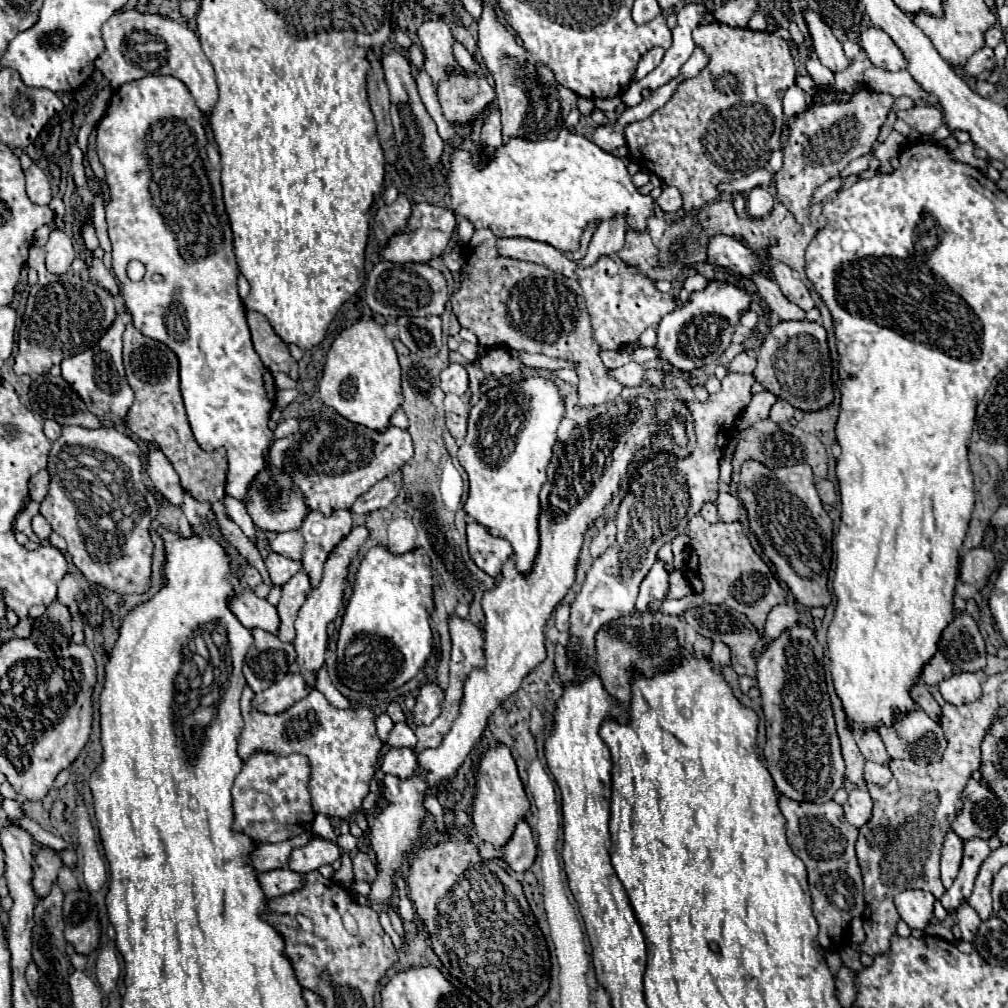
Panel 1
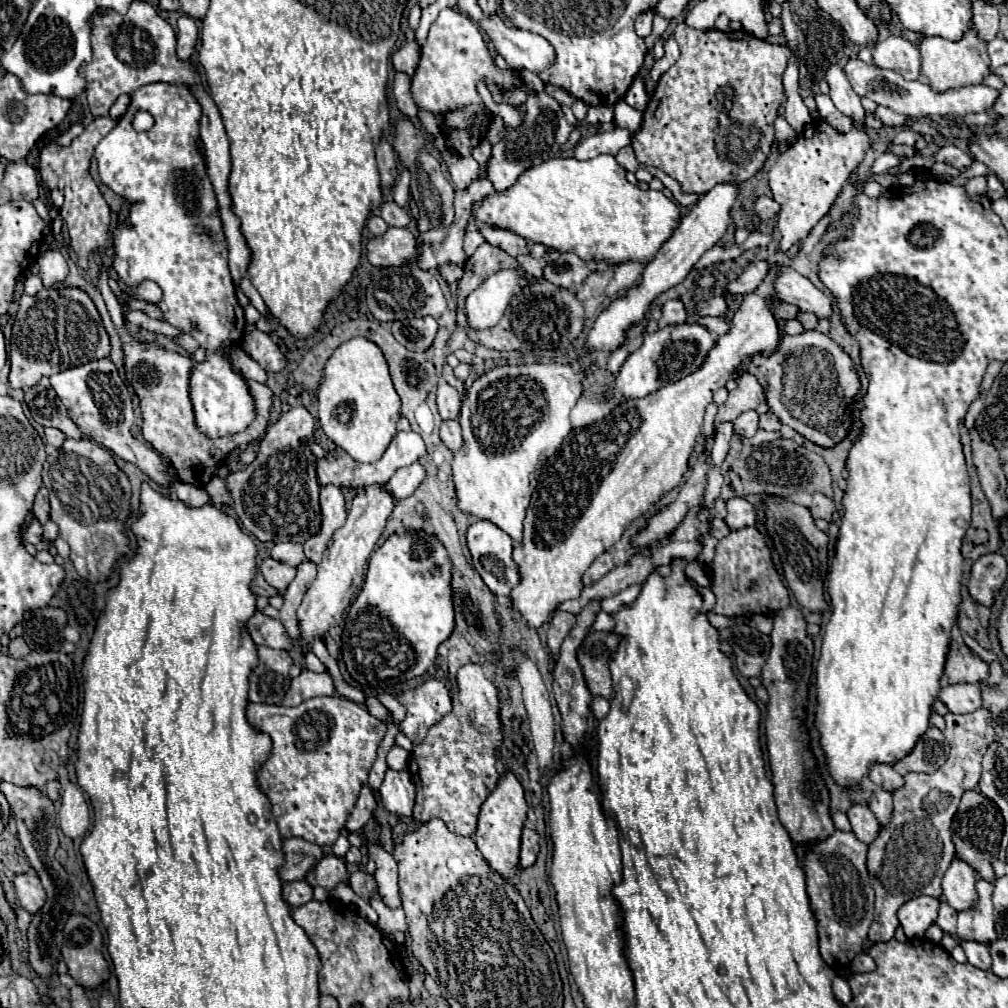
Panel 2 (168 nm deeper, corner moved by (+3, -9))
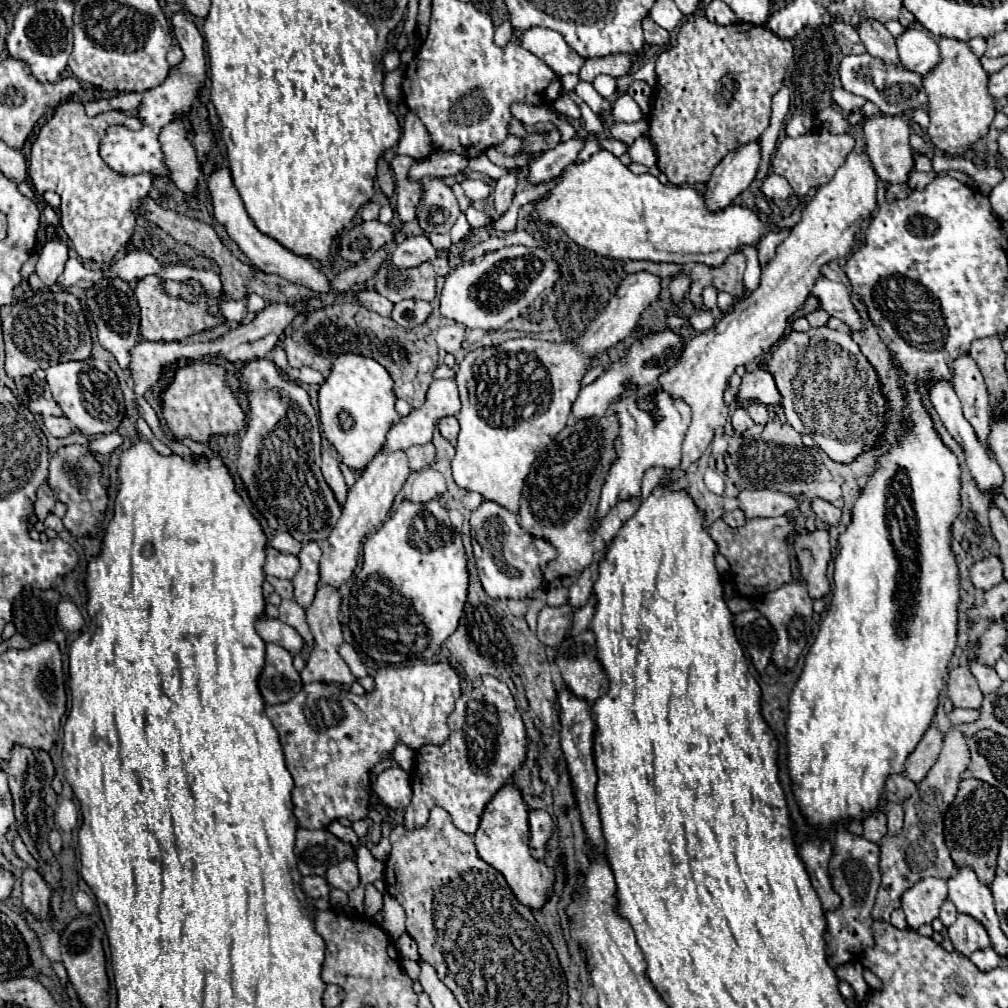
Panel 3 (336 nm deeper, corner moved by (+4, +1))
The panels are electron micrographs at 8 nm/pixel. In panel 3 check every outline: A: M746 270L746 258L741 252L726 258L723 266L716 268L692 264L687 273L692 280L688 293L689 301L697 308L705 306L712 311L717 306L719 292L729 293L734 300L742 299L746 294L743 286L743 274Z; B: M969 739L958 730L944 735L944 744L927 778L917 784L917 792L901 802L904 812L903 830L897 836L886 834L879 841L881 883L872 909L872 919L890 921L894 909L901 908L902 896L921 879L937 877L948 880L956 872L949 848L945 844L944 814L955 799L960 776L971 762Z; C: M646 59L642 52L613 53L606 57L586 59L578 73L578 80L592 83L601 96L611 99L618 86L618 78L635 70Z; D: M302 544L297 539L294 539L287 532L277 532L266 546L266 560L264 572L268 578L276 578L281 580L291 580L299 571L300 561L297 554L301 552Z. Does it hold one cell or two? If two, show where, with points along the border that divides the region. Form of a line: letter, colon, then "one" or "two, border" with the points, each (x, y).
A: two, border (719, 291), (713, 286), (707, 286), (701, 293), (702, 305)
B: one
C: two, border (617, 78), (610, 74), (600, 73), (592, 82)
D: two, border (269, 545), (281, 552), (296, 556)

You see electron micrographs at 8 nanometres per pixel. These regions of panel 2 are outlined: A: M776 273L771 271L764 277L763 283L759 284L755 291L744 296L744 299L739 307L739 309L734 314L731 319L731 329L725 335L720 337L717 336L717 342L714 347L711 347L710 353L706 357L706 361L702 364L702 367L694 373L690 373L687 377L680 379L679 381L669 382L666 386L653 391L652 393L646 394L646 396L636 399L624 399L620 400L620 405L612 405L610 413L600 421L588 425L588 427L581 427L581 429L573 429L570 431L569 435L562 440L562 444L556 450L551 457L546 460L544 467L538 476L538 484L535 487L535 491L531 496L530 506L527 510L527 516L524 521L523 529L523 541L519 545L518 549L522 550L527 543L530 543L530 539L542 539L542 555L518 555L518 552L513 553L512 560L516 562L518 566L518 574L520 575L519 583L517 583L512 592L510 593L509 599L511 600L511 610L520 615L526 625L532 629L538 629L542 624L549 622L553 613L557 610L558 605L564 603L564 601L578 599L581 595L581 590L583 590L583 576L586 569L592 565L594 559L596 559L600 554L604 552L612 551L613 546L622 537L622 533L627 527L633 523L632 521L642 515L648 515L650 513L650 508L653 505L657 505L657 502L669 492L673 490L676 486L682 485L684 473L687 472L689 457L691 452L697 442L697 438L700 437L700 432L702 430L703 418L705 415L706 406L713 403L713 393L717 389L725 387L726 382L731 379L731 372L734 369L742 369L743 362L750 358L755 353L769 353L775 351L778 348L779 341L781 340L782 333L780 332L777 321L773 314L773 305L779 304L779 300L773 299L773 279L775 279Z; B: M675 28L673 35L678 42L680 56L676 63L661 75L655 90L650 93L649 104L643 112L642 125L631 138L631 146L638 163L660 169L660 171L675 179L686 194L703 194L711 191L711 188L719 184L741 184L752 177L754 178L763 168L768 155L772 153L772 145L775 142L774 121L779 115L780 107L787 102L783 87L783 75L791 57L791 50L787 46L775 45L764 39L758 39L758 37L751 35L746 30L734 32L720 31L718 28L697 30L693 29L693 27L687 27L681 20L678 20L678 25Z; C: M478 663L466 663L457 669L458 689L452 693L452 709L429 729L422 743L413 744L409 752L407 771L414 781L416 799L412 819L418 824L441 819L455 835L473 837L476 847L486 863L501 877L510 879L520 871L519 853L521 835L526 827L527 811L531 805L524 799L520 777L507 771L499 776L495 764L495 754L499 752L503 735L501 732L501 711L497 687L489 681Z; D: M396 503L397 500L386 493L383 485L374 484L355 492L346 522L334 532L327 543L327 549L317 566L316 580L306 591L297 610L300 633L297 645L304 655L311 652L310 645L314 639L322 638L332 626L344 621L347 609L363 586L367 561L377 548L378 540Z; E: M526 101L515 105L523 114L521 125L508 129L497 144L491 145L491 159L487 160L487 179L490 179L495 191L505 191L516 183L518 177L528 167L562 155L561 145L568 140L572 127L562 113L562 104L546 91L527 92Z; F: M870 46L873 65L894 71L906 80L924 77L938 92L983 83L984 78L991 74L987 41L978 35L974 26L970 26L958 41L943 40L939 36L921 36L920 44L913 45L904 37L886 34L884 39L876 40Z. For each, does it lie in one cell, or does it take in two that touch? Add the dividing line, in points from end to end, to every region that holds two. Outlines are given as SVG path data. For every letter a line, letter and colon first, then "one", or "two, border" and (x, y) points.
A: one
B: one
C: two, border (499, 776), (495, 785), (481, 803), (474, 836)
D: one
E: one
F: two, border (917, 45), (920, 61), (922, 76)

